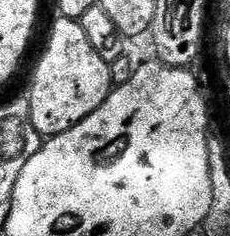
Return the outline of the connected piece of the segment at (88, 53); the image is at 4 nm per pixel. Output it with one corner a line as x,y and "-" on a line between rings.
55,18
47,36
47,49
31,76
31,93
25,96
37,134
42,138
65,134
65,130
77,126
77,122
89,118
93,110
101,107
112,87
111,66
93,50
78,20

